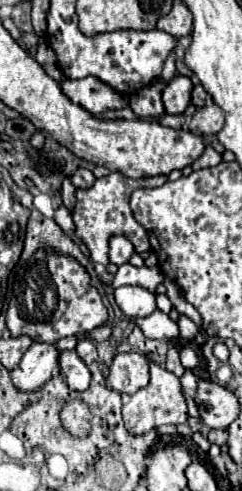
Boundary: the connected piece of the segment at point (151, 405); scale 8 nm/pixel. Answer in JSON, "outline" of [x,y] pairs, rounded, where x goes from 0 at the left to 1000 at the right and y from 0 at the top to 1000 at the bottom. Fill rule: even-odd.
{"outline":[[[624,737],[616,749],[624,749],[624,778],[599,790],[566,794],[541,807],[541,815],[508,827],[508,859],[541,884],[599,884],[665,864],[756,864],[781,851],[740,770],[715,758],[649,745],[640,737]]]}

